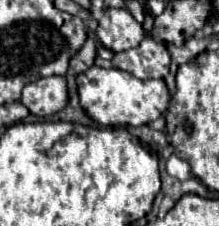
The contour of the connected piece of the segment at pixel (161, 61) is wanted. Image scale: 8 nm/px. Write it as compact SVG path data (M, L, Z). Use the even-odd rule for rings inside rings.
M145 38L137 48L117 52L113 56L113 66L125 70L141 80L149 78L165 78L167 64L171 64L171 56L167 60L165 44L157 44L153 38Z

